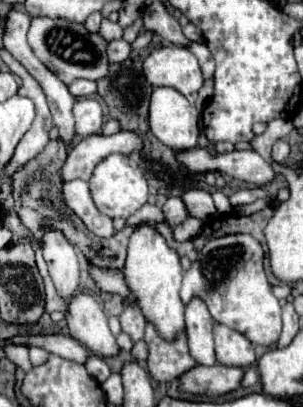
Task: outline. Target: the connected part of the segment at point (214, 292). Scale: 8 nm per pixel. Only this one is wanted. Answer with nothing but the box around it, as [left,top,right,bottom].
[182,235,282,347]

